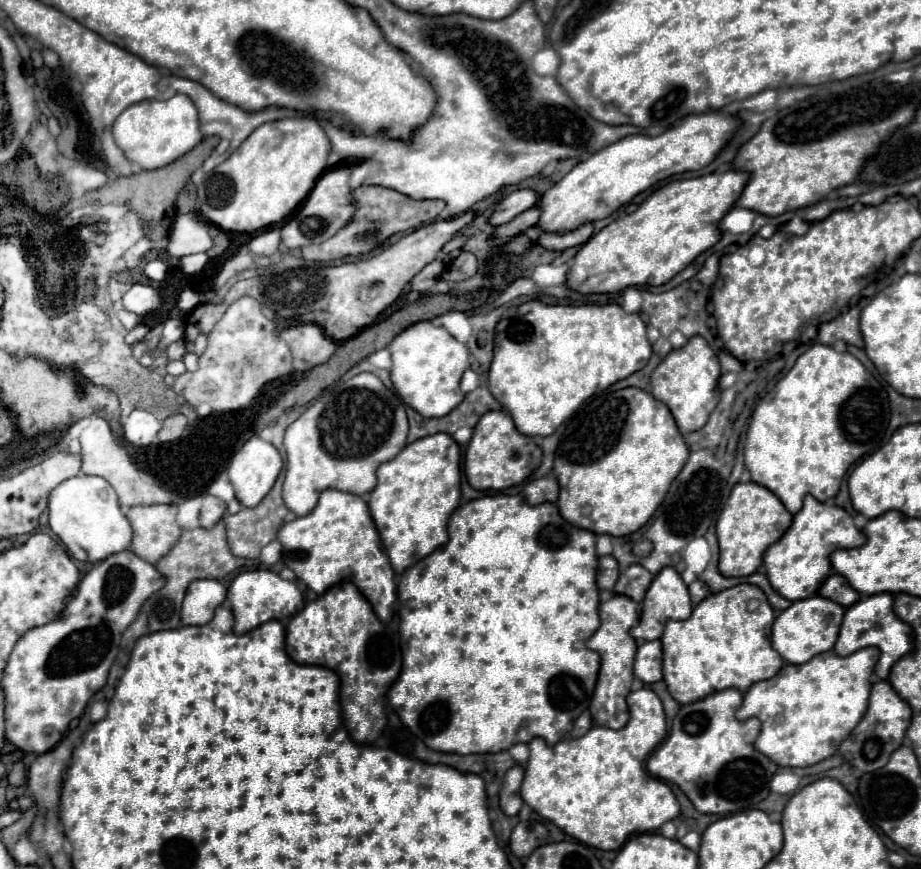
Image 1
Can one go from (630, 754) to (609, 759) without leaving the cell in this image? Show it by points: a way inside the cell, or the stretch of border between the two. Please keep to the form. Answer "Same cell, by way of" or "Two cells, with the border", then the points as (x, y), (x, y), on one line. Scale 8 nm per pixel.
Same cell, by way of (618, 759)

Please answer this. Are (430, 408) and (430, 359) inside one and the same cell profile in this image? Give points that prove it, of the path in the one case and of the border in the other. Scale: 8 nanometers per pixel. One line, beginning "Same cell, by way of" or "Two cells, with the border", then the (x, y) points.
Same cell, by way of (424, 407), (430, 388)

